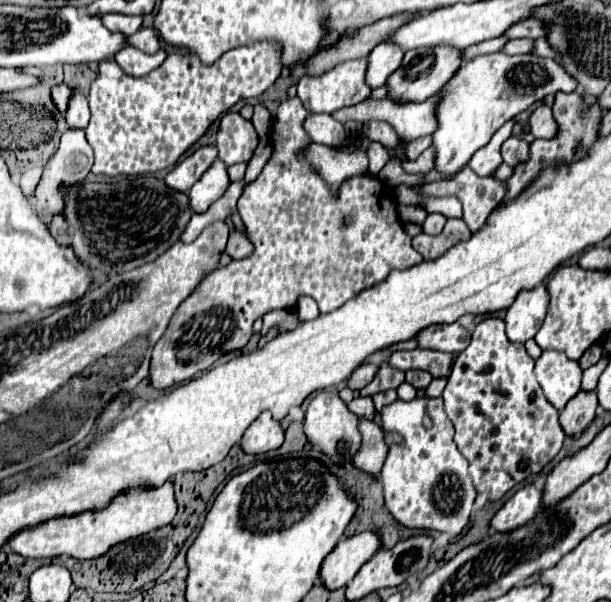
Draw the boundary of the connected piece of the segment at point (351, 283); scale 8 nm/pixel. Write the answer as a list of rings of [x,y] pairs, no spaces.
[[[297,97],[283,101],[273,115],[271,127],[271,159],[265,163],[261,175],[243,189],[237,201],[237,211],[243,219],[247,239],[253,243],[253,255],[231,261],[225,269],[217,269],[205,277],[199,287],[179,305],[167,331],[157,341],[151,363],[149,381],[155,389],[167,389],[181,381],[193,379],[199,371],[207,371],[215,361],[231,351],[239,351],[247,345],[253,333],[253,323],[269,311],[297,307],[299,297],[309,295],[317,301],[321,313],[339,309],[345,301],[353,299],[363,289],[381,283],[393,269],[409,269],[423,261],[423,257],[411,247],[411,237],[399,223],[397,205],[391,199],[389,187],[383,185],[375,175],[357,175],[341,183],[337,193],[319,177],[309,159],[303,155],[305,147],[311,145],[303,121],[309,117]]]

